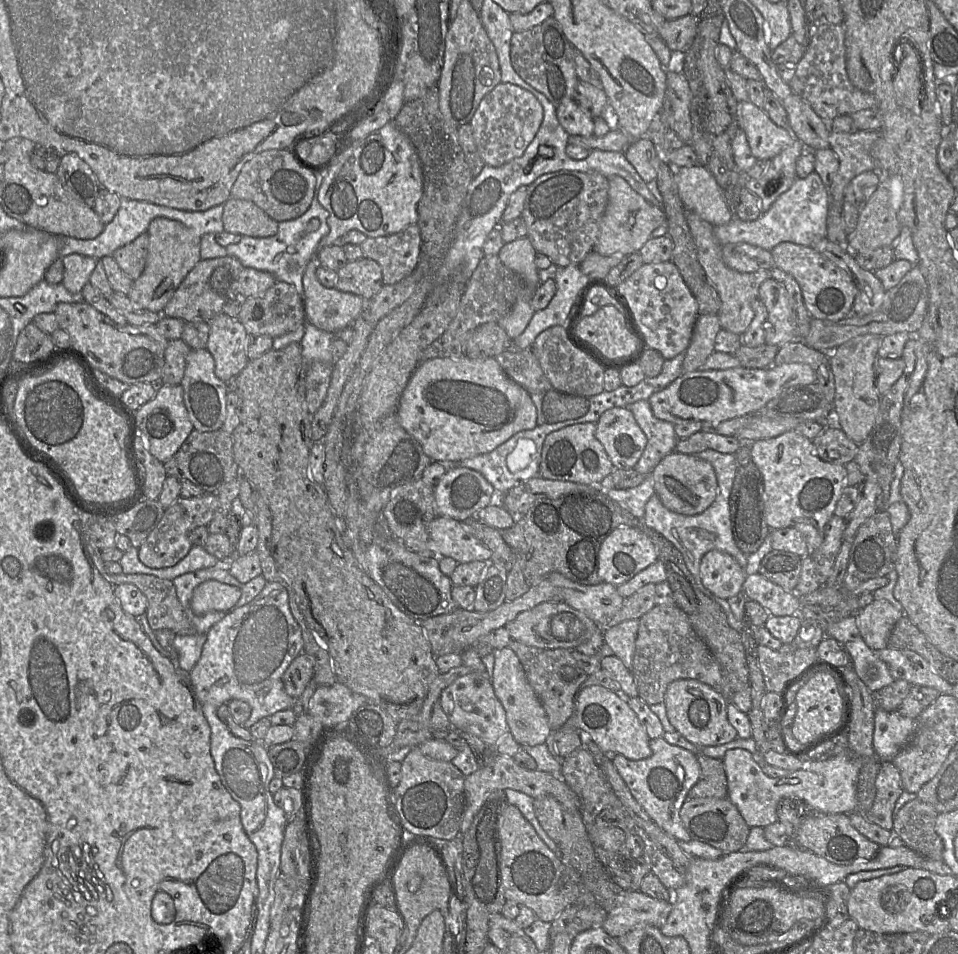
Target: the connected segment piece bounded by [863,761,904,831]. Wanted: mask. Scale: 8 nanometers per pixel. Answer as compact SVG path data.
M883 761L875 780L876 795L864 817L878 826L893 831L893 809L903 792L898 768L892 761Z

